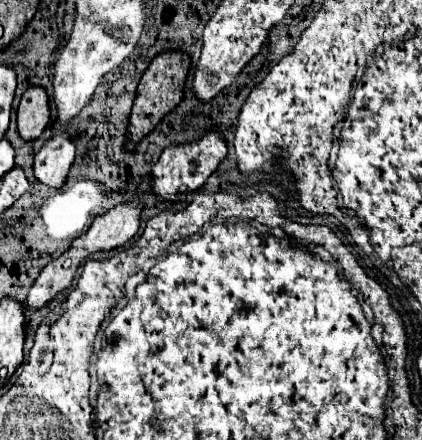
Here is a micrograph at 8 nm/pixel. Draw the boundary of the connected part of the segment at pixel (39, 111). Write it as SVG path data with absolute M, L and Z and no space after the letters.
M32 84L18 106L18 132L24 140L34 140L50 122L50 102L42 86Z

